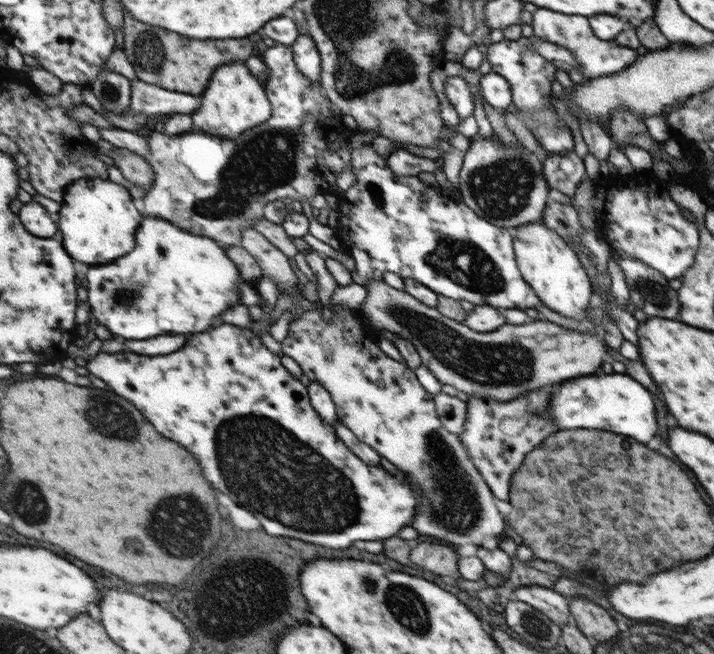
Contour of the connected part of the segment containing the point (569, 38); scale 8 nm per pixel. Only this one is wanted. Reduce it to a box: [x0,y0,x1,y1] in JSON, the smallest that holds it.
[530,7,638,79]

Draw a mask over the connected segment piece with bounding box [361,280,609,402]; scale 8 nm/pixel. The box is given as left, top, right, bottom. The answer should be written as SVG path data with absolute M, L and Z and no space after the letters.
M373 280L363 287L367 289L367 296L363 298L361 307L372 328L389 331L409 340L420 356L420 364L431 371L441 384L449 384L457 391L475 398L487 396L493 398L495 402L513 401L521 397L521 394L537 390L541 386L555 384L559 380L575 378L581 374L591 375L591 372L597 370L601 364L603 344L605 344L605 354L607 354L606 348L609 347L604 341L603 332L581 334L544 319L529 320L520 325L505 323L491 332L474 331L463 322L458 323L455 319L447 318L436 308L425 306L413 295L404 290L395 290L382 280Z

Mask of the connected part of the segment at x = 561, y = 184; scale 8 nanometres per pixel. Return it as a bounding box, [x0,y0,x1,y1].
[542,150,584,196]

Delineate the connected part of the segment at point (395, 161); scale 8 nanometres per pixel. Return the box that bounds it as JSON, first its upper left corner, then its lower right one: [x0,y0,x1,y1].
[386,148,438,179]

